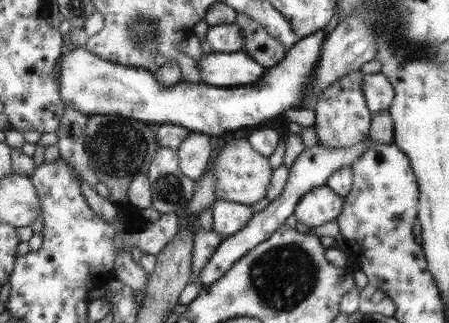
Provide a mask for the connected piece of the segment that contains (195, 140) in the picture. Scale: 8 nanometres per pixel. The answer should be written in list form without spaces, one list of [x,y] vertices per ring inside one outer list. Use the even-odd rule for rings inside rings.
[[[188,132],[176,149],[183,174],[194,181],[200,178],[210,161],[210,151],[212,145],[206,134]]]

